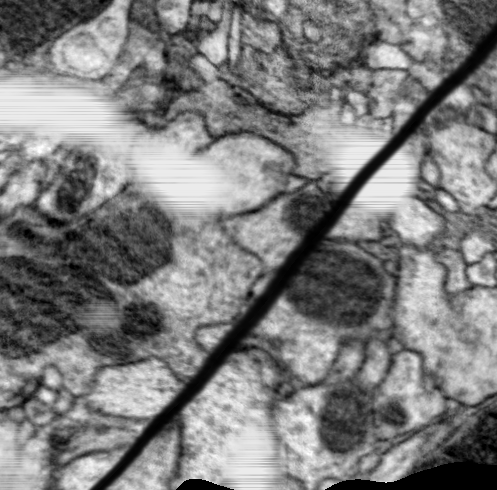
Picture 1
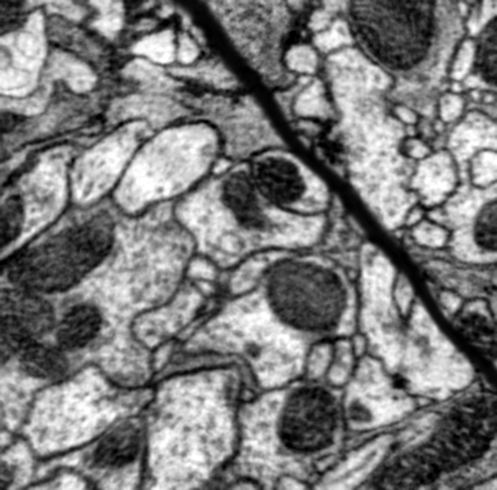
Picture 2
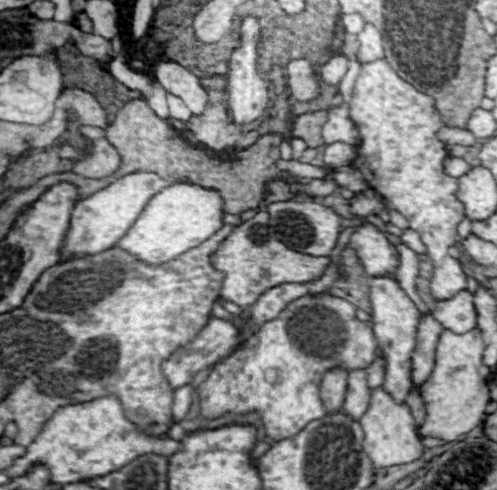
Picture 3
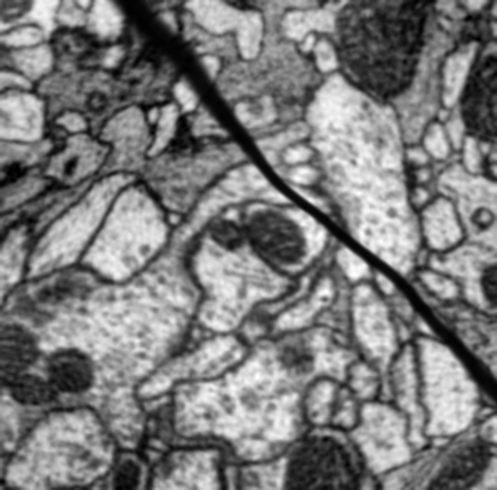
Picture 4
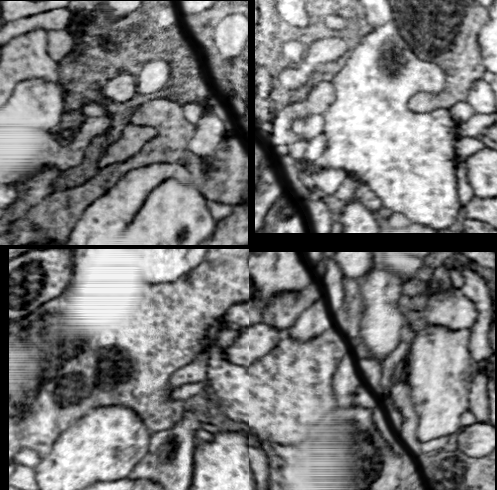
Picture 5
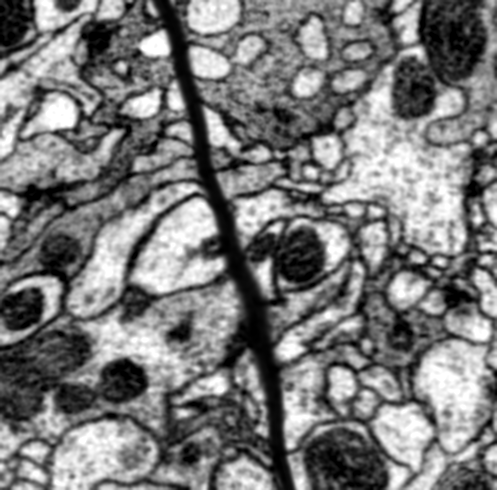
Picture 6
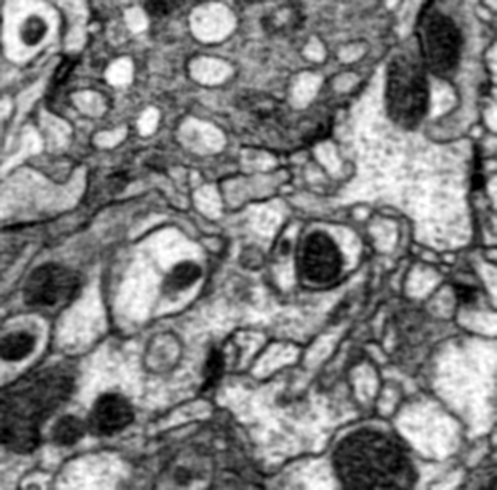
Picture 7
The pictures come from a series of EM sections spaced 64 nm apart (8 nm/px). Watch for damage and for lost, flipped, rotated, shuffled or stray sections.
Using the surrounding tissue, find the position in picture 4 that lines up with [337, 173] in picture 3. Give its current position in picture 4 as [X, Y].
[308, 193]

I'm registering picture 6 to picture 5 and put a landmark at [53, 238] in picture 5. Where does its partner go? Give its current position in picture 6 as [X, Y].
[68, 254]

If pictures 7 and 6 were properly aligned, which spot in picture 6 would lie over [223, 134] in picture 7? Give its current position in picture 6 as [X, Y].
[215, 125]

